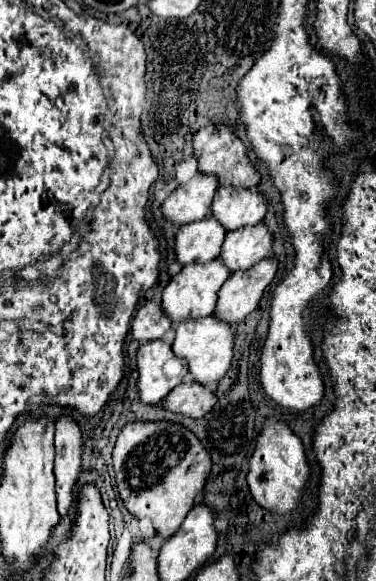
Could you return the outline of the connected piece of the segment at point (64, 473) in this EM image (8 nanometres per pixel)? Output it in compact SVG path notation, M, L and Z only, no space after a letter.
M62 415L56 421L56 495L58 495L58 513L66 515L68 507L74 501L74 483L80 473L82 457L82 431L72 415Z

